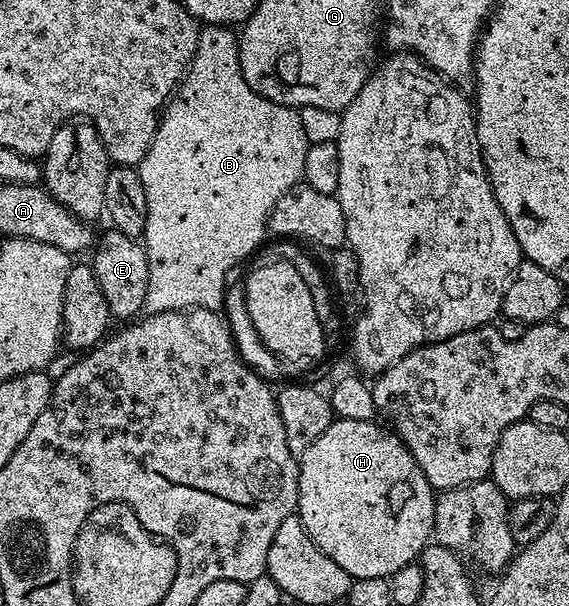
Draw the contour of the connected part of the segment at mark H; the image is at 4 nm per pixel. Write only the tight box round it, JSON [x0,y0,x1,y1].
[295,417,437,579]

